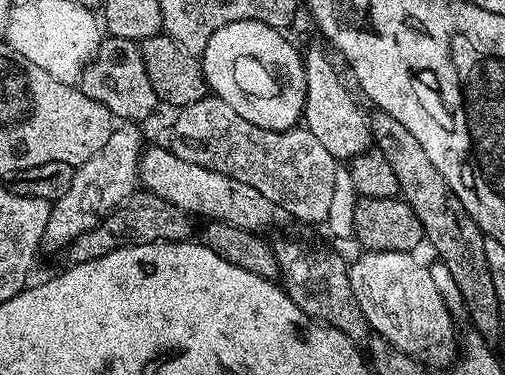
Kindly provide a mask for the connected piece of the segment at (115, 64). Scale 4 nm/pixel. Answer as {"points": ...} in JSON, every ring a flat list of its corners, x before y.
{"points":[[103,37,93,58,82,70,80,88,92,100,104,104,115,119,130,124,142,124,142,121,160,106,152,80,148,80,148,68,144,68,144,56,141,45,123,38]]}

